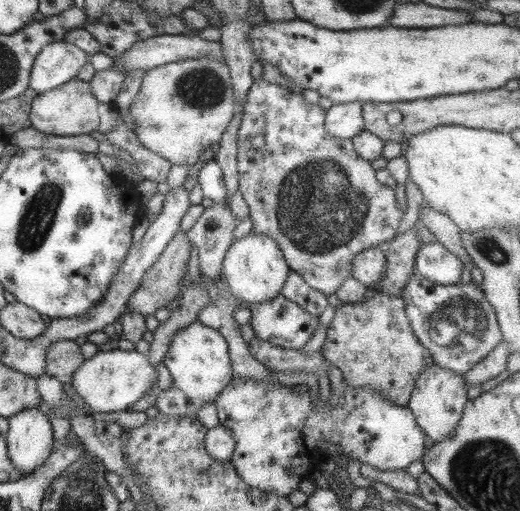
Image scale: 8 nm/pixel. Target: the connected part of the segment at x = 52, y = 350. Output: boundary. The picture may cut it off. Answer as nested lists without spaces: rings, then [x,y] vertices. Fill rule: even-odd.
[[[59,339],[47,347],[45,359],[45,374],[71,386],[73,372],[85,361],[85,356],[81,354],[81,349],[74,340]]]

